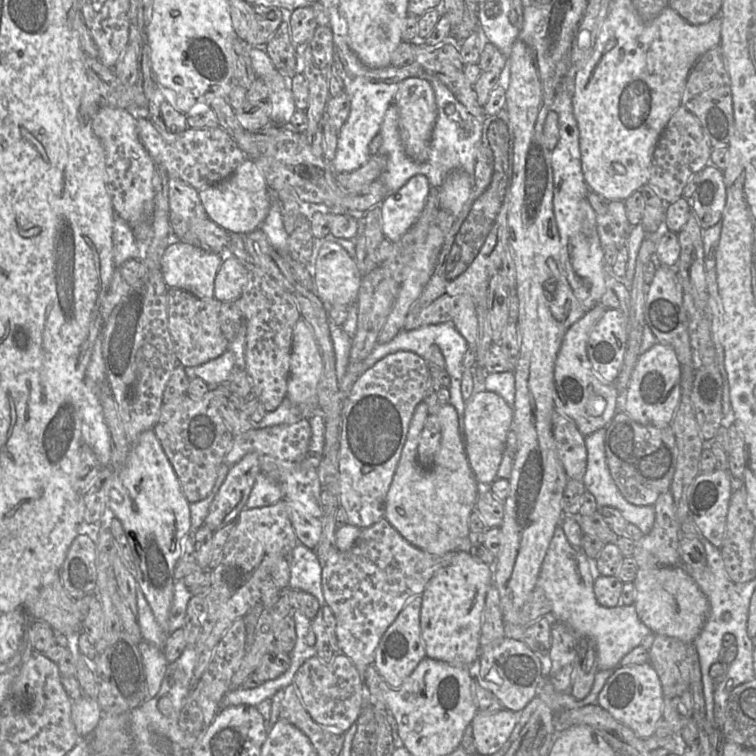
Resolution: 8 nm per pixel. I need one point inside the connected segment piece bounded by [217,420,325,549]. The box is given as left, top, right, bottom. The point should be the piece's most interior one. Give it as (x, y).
(283, 450)

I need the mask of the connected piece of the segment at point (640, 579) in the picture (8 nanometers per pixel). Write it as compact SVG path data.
M681 565L639 568L633 584L636 590L633 606L639 619L652 633L692 644L706 622L708 601L685 569Z

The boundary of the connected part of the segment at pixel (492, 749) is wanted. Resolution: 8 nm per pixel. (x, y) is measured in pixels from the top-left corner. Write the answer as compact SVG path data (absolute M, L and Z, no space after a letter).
M502 708L480 712L471 722L475 751L494 754L509 740L519 721L517 712Z

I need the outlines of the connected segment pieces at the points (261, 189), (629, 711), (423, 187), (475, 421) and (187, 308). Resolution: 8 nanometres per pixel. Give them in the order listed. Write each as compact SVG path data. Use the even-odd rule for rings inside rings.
M251 158L244 160L228 179L199 191L199 198L210 220L236 234L258 230L271 207L266 179Z
M649 663L616 667L612 670L596 702L643 740L654 736L657 724L662 719L663 703L661 681Z
M423 175L413 176L397 192L387 194L379 208L381 227L385 238L398 242L421 215L431 185Z
M485 390L473 393L466 400L462 424L469 467L476 475L477 482L490 486L497 479L497 471L504 457L507 438L514 425L513 407L494 392Z
M169 288L167 297L168 329L179 365L194 368L219 357L229 349L230 343L225 338L219 323L222 302L217 299L201 299L177 288Z

